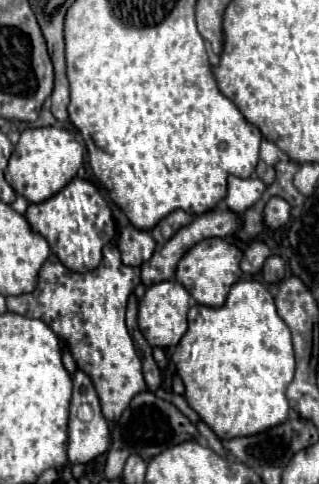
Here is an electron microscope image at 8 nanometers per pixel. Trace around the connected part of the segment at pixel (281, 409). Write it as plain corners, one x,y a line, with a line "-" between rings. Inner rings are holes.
241,279
231,287
223,307
193,305
189,329
171,359
185,385
187,403
219,439
255,435
287,419
285,389
295,373
293,343
265,283

